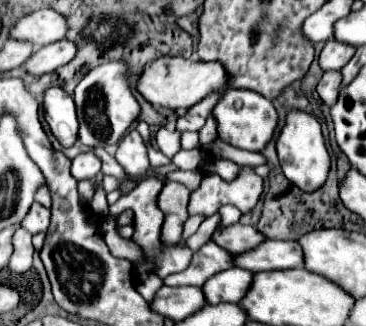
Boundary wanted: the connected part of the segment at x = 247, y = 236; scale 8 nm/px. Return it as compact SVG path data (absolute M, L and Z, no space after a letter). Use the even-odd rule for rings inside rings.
M236 222L232 226L218 226L212 234L212 240L230 254L242 254L256 248L264 236L254 226L242 226Z

